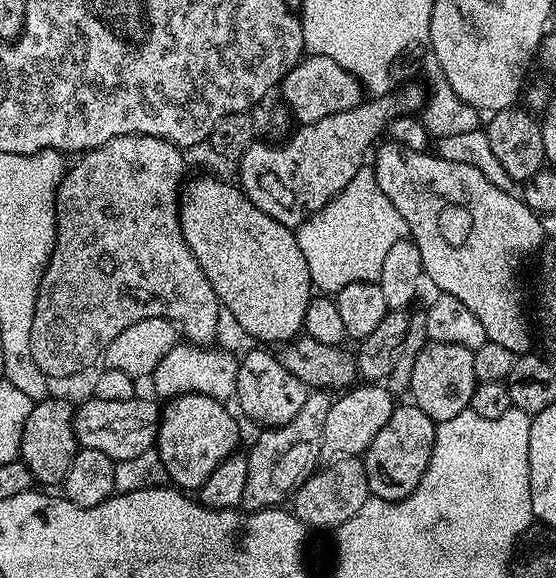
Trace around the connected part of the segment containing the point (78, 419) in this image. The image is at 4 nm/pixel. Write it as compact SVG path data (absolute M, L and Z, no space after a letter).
M87 398L82 405L79 403L74 414L74 433L79 445L88 450L100 450L100 454L108 454L108 458L116 462L136 458L136 454L144 454L144 450L154 448L158 438L160 408L153 404L153 399L150 400L135 398L128 402L104 402Z

